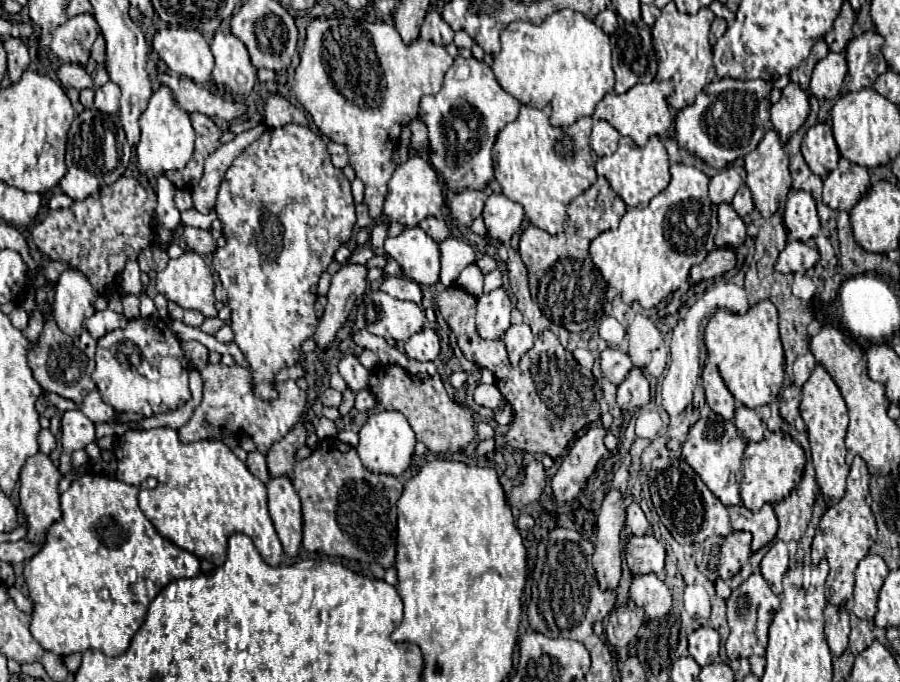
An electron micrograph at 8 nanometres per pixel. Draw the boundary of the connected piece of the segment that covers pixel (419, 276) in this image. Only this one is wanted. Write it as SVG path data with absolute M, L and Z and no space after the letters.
M421 227L405 229L397 237L387 237L383 249L401 265L405 277L417 281L419 285L435 285L439 281L439 245Z

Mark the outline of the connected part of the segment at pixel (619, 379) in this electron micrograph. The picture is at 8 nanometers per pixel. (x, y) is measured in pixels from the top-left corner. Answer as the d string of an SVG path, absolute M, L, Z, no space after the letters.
M603 349L599 353L599 361L601 361L601 371L603 375L613 383L613 385L621 385L627 377L627 373L631 371L631 359L627 353L619 351L619 349Z

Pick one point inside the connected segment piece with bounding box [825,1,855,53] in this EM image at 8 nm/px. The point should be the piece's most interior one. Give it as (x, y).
(837, 39)

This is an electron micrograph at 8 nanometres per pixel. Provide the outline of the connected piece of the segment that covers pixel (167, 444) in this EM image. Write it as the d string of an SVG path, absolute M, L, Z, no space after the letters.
M159 427L149 431L125 431L125 435L119 437L115 443L115 455L119 461L119 467L117 467L119 481L133 483L133 485L139 485L147 477L155 477L159 481L159 485L153 491L139 493L139 507L145 513L145 517L155 525L155 529L165 539L173 541L177 547L201 559L207 559L213 565L223 565L227 539L233 533L245 533L247 537L253 539L255 547L259 549L267 565L277 567L281 563L283 547L267 511L267 489L257 477L249 473L245 463L239 461L237 455L223 441L181 443L177 437L177 431L169 427Z

